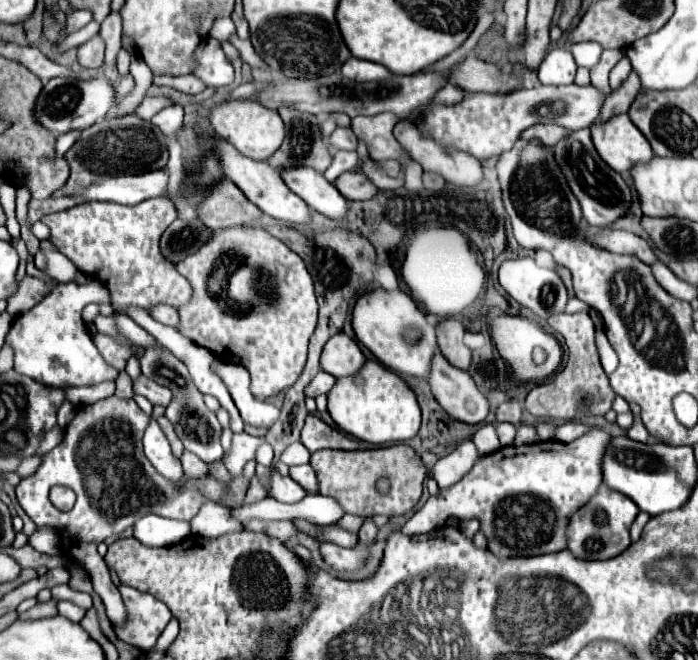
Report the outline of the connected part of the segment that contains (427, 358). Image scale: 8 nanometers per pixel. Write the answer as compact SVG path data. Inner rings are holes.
M376 289L376 291L364 293L354 305L352 327L354 327L356 339L364 347L368 347L384 367L388 367L390 371L394 371L398 375L428 379L430 361L432 361L434 353L438 351L436 329L434 329L434 325L428 323L426 315L418 309L416 301L410 295L406 295L400 289L396 289L396 291ZM410 327L420 329L422 337L418 343L408 343L404 339L404 331Z

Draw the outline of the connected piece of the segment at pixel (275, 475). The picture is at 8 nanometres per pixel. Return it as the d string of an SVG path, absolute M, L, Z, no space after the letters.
M276 469L272 471L270 485L272 485L272 497L282 503L298 503L298 499L306 497L306 491L292 477L282 477Z

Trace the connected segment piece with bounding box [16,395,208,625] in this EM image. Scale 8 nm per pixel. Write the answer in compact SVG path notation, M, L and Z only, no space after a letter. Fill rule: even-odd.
M112 395L92 405L84 405L66 427L64 439L50 453L42 455L42 463L36 473L16 485L18 503L28 517L38 527L48 525L60 531L62 553L86 565L94 591L102 597L106 613L114 625L124 625L128 621L128 611L118 587L110 579L104 559L96 551L96 545L132 527L134 521L144 513L190 521L202 503L208 501L196 487L180 489L178 483L164 479L150 465L142 451L142 435L148 421L150 417L136 405L134 399ZM54 485L70 487L76 493L76 505L72 511L64 513L50 503L48 491Z

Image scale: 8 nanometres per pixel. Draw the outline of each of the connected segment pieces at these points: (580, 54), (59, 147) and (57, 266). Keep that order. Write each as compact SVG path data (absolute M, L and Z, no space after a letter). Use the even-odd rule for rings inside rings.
M594 41L590 43L574 43L568 47L576 59L576 65L578 67L586 67L586 69L592 69L598 65L600 61L600 55L602 55L602 47Z
M68 131L66 135L60 135L58 137L58 143L56 143L56 151L62 155L62 153L66 153L74 143L76 143L76 139L78 139L78 135L80 135L82 131Z
M56 247L40 249L40 251L46 257L46 267L42 271L48 277L52 277L56 281L74 281L74 275L78 269L70 263L70 259L66 259L64 253L60 253Z

